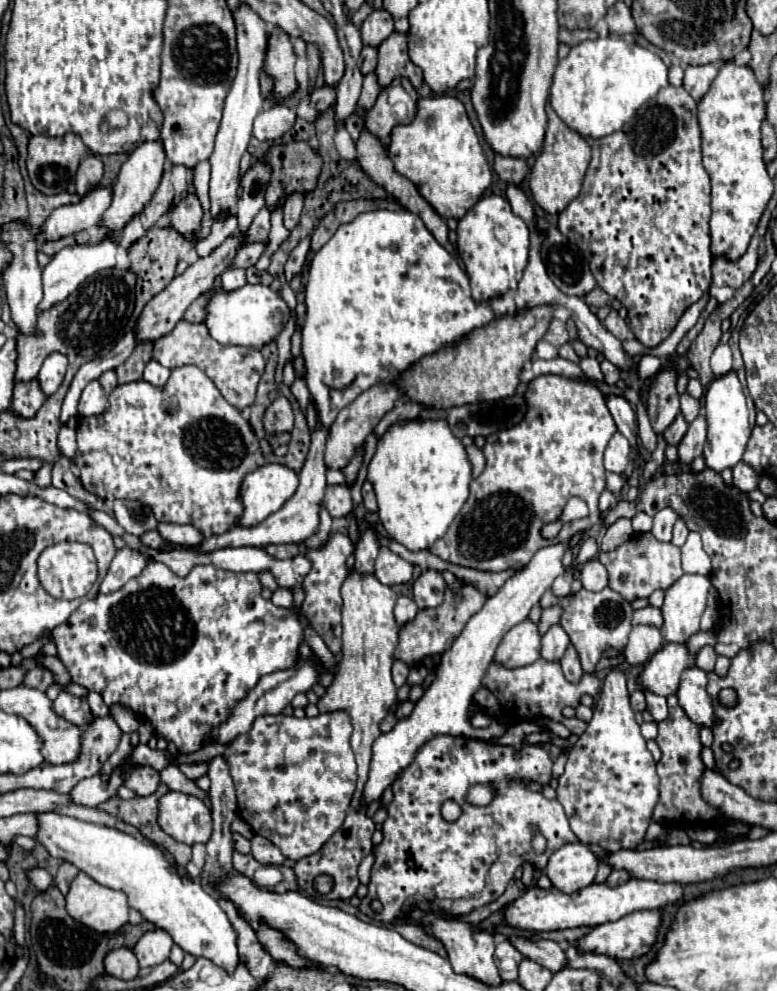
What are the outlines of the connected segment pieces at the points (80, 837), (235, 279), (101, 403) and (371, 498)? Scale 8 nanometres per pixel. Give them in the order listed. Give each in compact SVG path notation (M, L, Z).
M40 813L38 827L40 831L36 839L52 857L76 865L100 885L124 891L128 895L128 905L138 909L146 921L164 929L186 953L206 957L226 973L236 971L240 963L236 947L238 935L228 915L198 881L184 877L184 873L170 863L158 847L138 841L116 827L94 825L58 813Z
M228 269L226 273L222 273L220 279L224 289L238 289L246 285L246 269Z
M90 381L90 385L86 385L86 389L80 395L78 413L82 417L90 417L90 415L102 415L106 409L108 409L108 395L104 393L98 381Z
M364 481L364 485L362 485L362 499L364 499L364 507L366 507L368 511L376 511L376 509L378 509L372 483L368 483L368 481Z

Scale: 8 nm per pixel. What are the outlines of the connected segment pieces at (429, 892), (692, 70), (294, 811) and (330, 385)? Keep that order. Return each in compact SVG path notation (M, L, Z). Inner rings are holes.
M432 737L426 741L414 761L392 783L394 799L384 821L384 839L374 847L376 861L360 911L376 919L370 903L378 899L384 907L378 913L378 921L382 923L394 919L404 921L402 911L414 905L466 915L498 899L524 861L530 861L536 869L544 869L556 849L578 841L560 803L528 789L530 781L547 786L550 779L552 759L540 745L524 743L520 749L512 749L510 745L492 745L464 737ZM486 781L498 787L494 801L486 807L468 805L468 787ZM446 799L462 807L462 815L454 823L444 821L440 815L440 805ZM536 833L546 839L544 853L532 849L532 837Z
M710 63L710 65L702 65L702 67L688 67L686 75L684 75L684 89L696 99L700 101L712 87L712 81L716 79L718 69Z
M346 711L318 713L316 717L304 719L294 715L286 717L282 713L260 715L254 719L250 731L230 741L222 753L236 787L240 817L256 835L274 843L286 859L298 861L318 853L318 849L322 849L322 845L342 827L356 789L356 763L350 749L350 735L352 723Z
M376 209L376 211L370 211L370 213L362 213L358 215L354 221L350 223L344 223L338 227L338 231L332 235L332 239L314 255L312 259L312 265L310 265L310 277L308 277L308 283L306 283L306 319L304 319L304 325L302 325L302 357L304 357L304 363L306 363L306 383L308 383L308 389L310 389L310 397L314 399L316 407L318 407L318 423L316 423L316 429L312 433L312 443L310 443L310 453L306 457L306 463L300 471L300 485L294 493L294 497L290 497L284 507L276 513L272 513L266 521L262 521L260 525L256 527L250 527L250 529L238 529L234 527L232 531L224 533L224 535L212 535L208 537L202 545L198 545L200 551L204 553L210 553L210 551L216 551L216 549L224 549L224 547L244 547L244 545L252 545L252 547L266 547L266 545L280 545L280 543L296 543L300 545L306 537L310 537L312 533L316 533L318 529L318 505L324 497L324 489L326 489L326 467L324 467L324 445L326 445L326 439L328 439L328 429L330 425L334 423L334 417L338 415L340 409L344 409L346 405L350 405L360 393L368 391L370 387L374 387L376 383L386 383L390 379L394 379L396 375L400 375L406 367L414 365L416 361L420 361L422 357L426 355L434 355L436 351L444 349L444 347L454 347L458 345L464 337L468 337L468 333L472 333L474 329L480 329L480 327L486 327L488 323L492 323L496 319L496 313L494 309L488 305L488 303L478 303L472 299L470 295L470 285L468 285L468 275L462 271L462 267L458 265L458 261L450 255L448 249L444 249L434 237L432 233L426 229L426 225L422 223L422 219L410 211L388 211L388 209Z

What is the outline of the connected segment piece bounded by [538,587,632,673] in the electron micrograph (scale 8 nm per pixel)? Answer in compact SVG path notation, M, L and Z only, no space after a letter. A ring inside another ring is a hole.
M610 587L594 593L588 589L580 589L576 593L568 593L568 595L554 595L552 589L548 589L542 599L540 599L540 609L546 607L560 607L562 609L562 617L560 617L560 627L568 633L578 659L582 663L584 673L592 673L598 659L602 657L602 649L604 647L624 647L628 643L628 635L632 631L632 607L626 599L622 599L616 591L612 591Z

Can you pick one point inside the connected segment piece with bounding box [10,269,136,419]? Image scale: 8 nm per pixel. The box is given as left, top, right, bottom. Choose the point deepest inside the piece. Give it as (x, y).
(98, 312)

